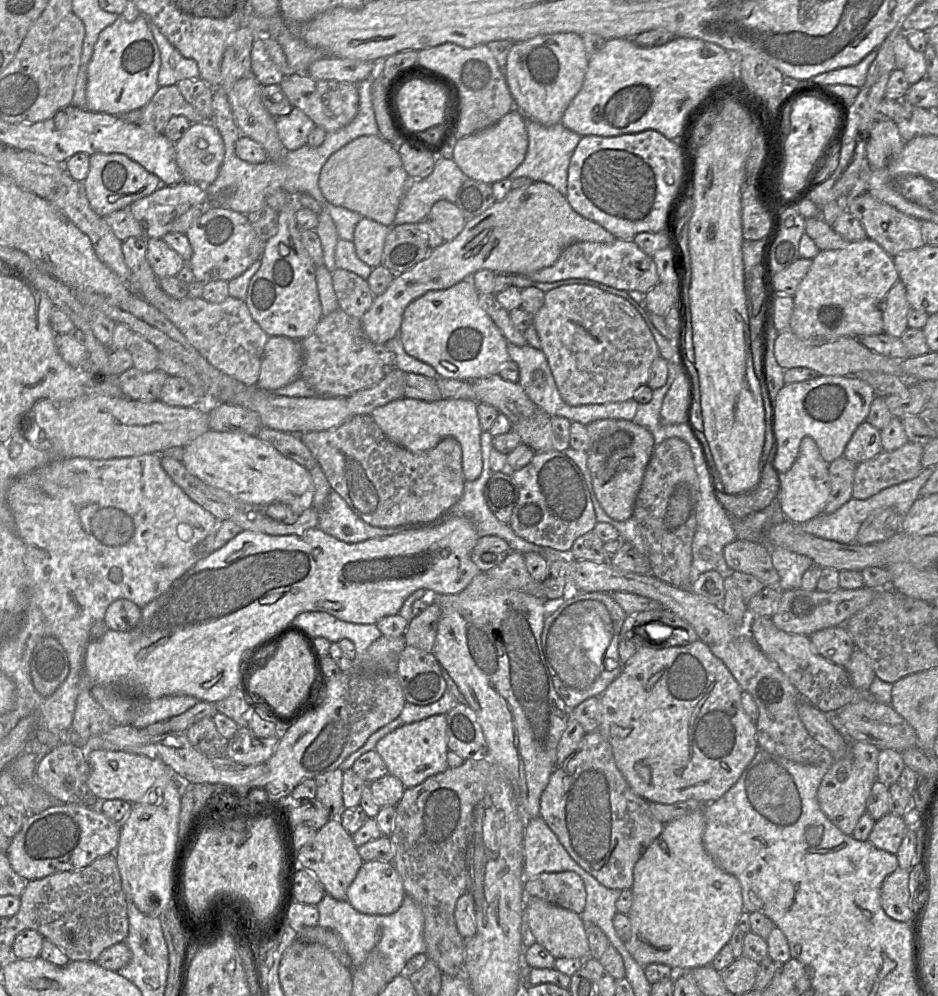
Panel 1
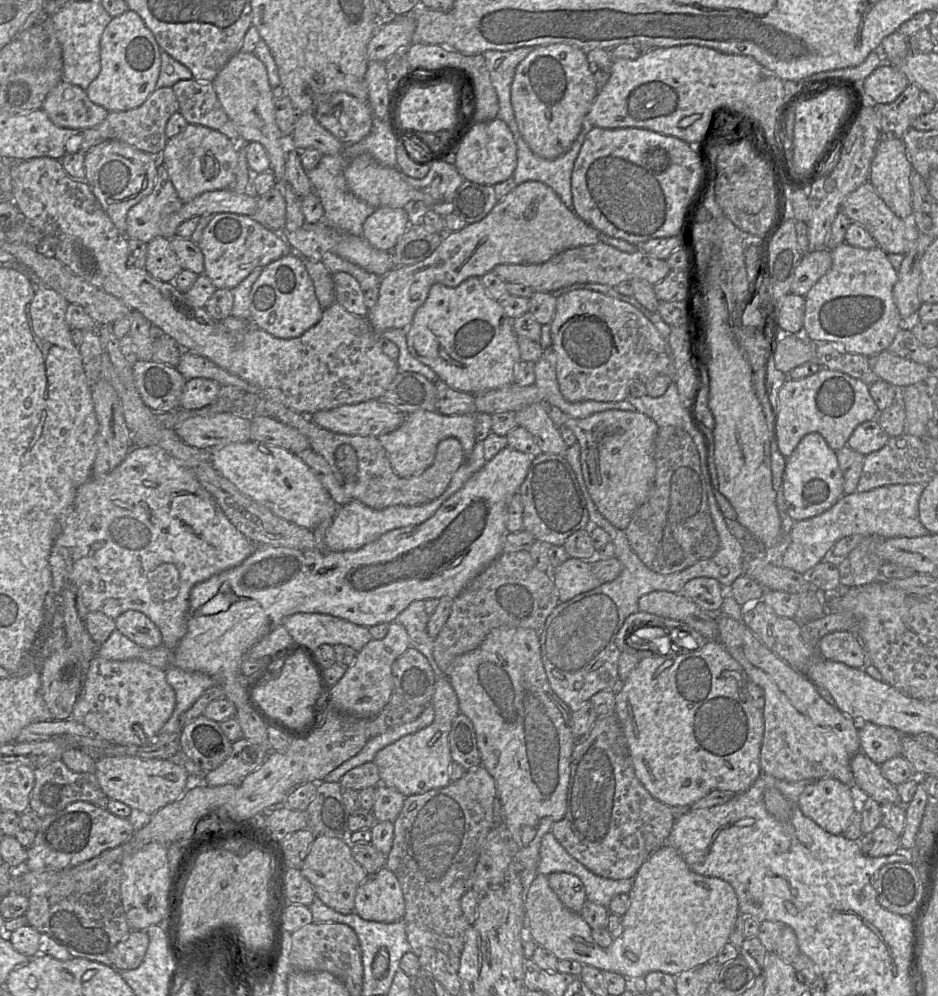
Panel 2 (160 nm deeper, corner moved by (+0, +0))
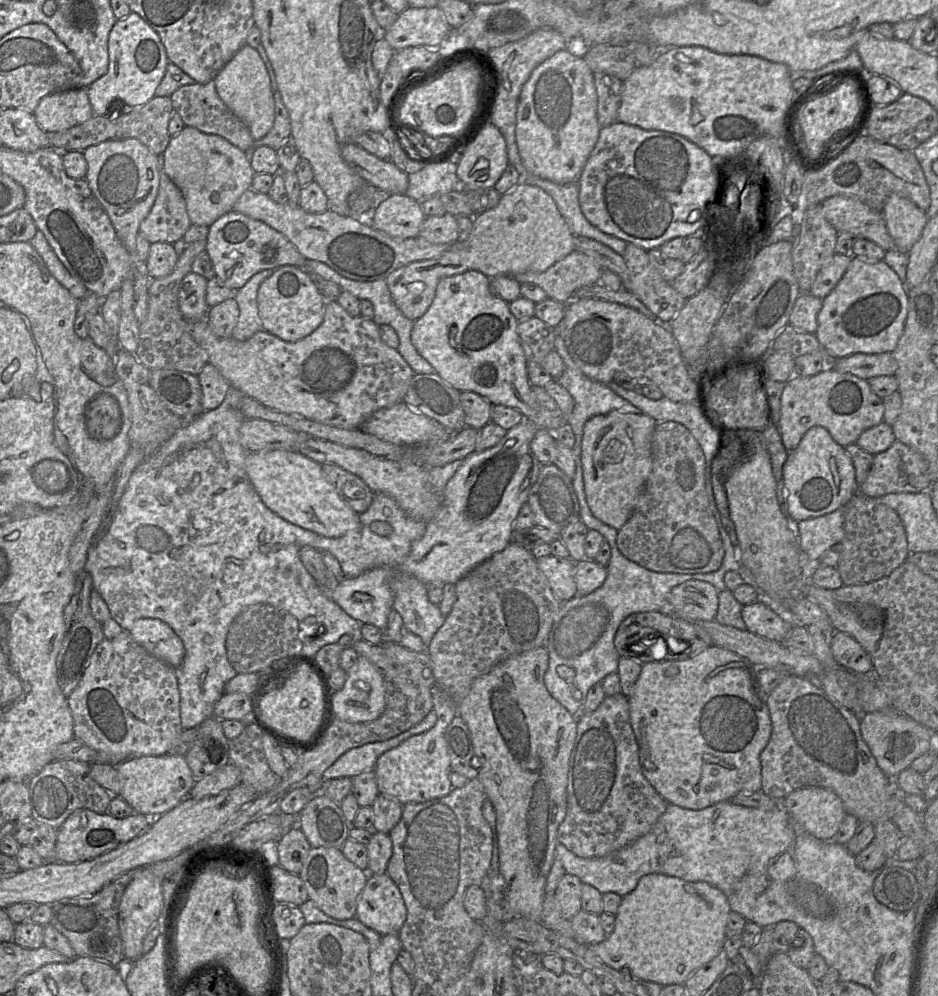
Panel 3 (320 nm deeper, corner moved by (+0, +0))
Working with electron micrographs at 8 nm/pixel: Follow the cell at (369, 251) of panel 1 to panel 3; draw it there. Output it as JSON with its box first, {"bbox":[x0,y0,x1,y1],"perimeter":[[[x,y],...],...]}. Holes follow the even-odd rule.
{"bbox":[370,195,425,239],"perimeter":[[[391,195],[370,214],[370,224],[395,239],[417,237],[425,219],[420,202],[406,195]]]}

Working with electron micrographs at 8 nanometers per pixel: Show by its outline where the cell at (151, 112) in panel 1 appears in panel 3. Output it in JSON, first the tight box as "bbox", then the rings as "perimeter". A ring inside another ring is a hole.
{"bbox":[47,97,174,155],"perimeter":[[[153,97],[141,107],[129,108],[126,113],[111,112],[108,116],[96,116],[84,123],[76,125],[61,132],[47,133],[50,147],[65,153],[68,151],[84,151],[90,146],[105,142],[106,140],[124,140],[135,138],[143,143],[155,155],[161,155],[166,150],[171,136],[168,124],[174,109],[170,97]]]}

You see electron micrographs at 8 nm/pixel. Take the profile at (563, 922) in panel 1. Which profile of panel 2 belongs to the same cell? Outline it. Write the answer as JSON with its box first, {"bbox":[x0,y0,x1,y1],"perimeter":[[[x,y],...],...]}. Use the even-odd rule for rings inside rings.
{"bbox":[524,844,740,979],"perimeter":[[[664,844],[653,852],[638,869],[629,892],[629,907],[622,916],[622,934],[608,948],[601,948],[592,937],[592,929],[579,913],[567,909],[548,884],[547,875],[536,874],[524,899],[526,933],[538,946],[551,951],[558,960],[575,960],[601,971],[621,974],[627,979],[644,977],[653,971],[677,976],[716,959],[729,935],[736,918],[740,915],[739,902],[734,888],[725,880],[704,876],[692,871],[680,854]]]}

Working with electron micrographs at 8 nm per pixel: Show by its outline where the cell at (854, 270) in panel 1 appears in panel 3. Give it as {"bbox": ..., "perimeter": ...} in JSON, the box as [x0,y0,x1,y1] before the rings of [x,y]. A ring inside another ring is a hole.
{"bbox":[814,257,908,358],"perimeter":[[[853,257],[834,289],[822,299],[814,336],[834,358],[855,353],[891,353],[903,332],[908,290],[884,260],[870,263]]]}

